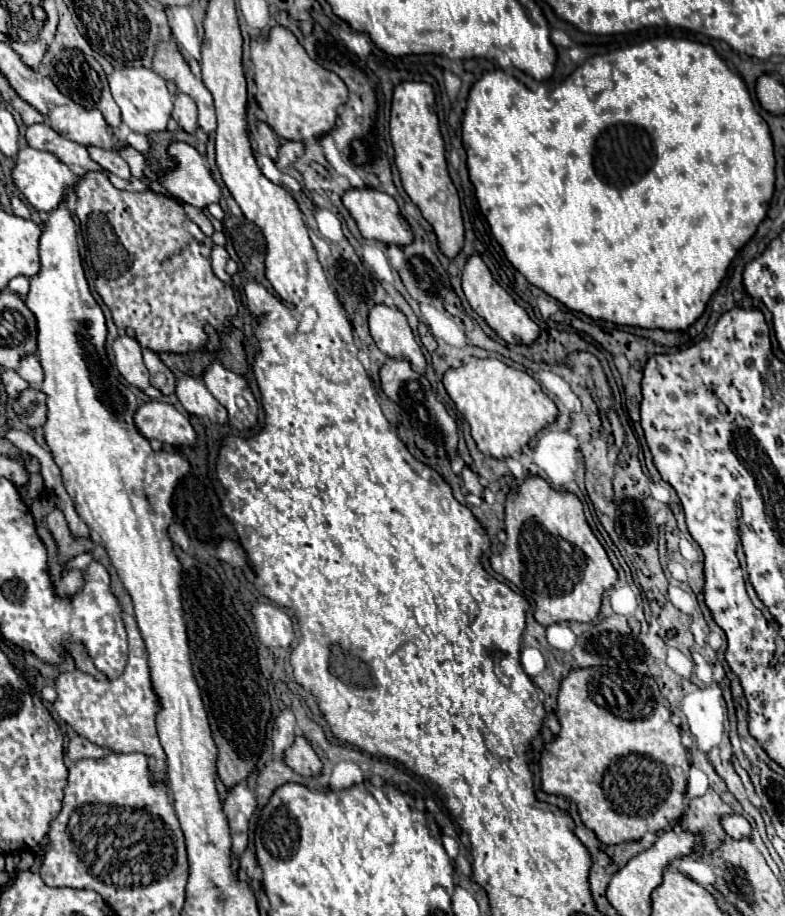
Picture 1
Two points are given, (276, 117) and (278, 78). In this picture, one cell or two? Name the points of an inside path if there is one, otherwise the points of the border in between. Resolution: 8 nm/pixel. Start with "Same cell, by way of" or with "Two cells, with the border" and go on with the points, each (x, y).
Same cell, by way of (283, 100)

